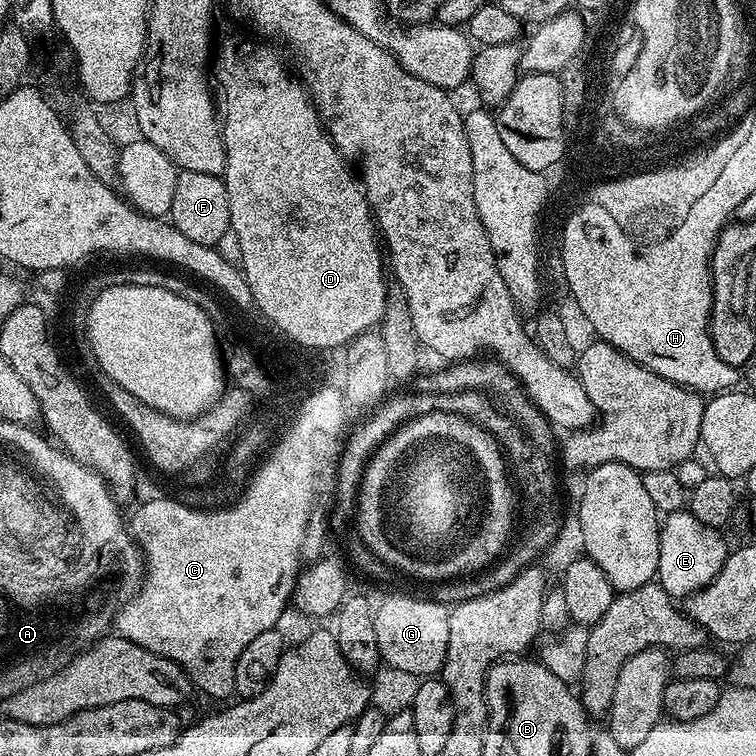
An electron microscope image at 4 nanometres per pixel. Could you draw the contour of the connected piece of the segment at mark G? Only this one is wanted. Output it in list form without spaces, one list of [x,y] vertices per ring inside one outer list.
[[[388,596],[381,604],[375,605],[375,610],[374,630],[378,634],[380,659],[385,665],[421,678],[435,677],[443,669],[446,646],[450,642],[449,609],[445,605],[429,598],[415,600],[412,596]]]

